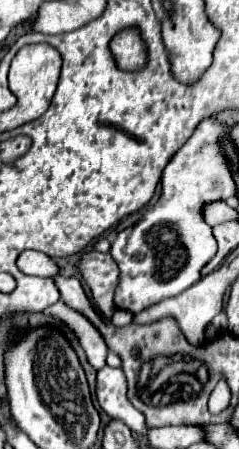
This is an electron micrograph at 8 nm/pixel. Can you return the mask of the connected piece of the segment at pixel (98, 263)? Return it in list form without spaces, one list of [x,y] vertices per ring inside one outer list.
[[[91,250],[91,252],[83,254],[79,268],[83,272],[85,282],[89,284],[91,292],[93,292],[95,304],[107,318],[111,318],[111,314],[115,312],[113,294],[119,284],[117,262],[111,258],[111,254],[101,254],[97,250]]]

